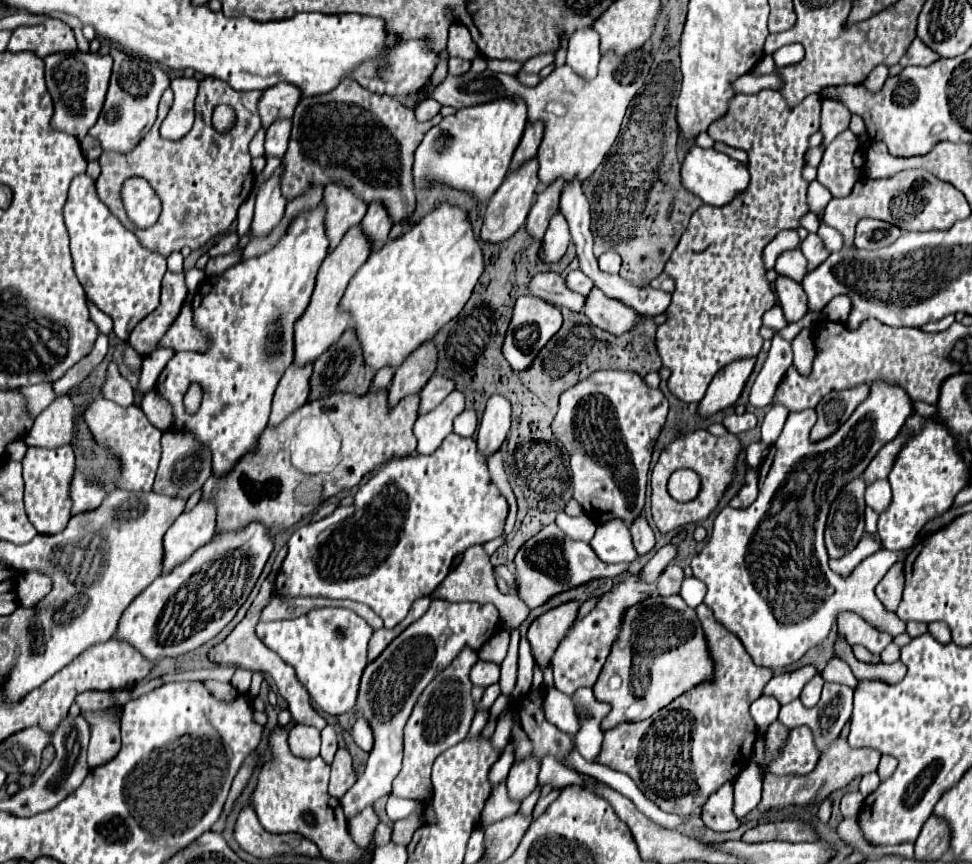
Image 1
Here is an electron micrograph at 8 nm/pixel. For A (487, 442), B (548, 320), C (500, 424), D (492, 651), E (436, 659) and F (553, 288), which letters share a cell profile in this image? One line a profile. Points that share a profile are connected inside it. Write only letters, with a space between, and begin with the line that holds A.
A C
B
D
E
F

